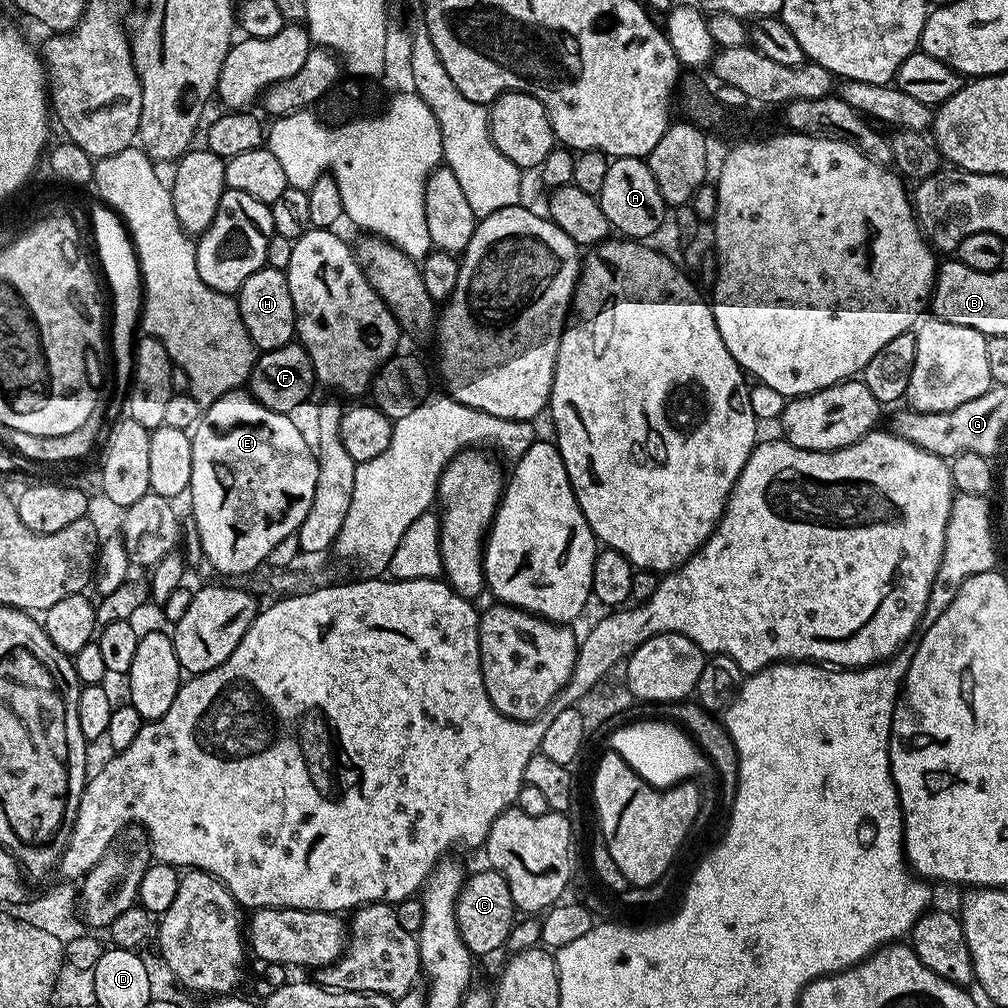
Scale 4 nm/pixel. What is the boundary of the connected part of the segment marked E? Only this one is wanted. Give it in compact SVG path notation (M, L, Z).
M244 390L228 392L219 396L217 400L211 401L203 409L200 421L196 427L191 429L192 449L194 450L194 466L190 474L190 486L188 492L192 496L192 520L196 523L196 532L200 535L200 548L204 556L220 572L228 576L247 577L255 573L256 568L284 539L295 537L296 531L302 526L302 518L310 514L310 506L314 502L314 486L318 486L318 462L313 445L304 437L304 432L292 421L293 417L287 412L275 412L266 406L262 406L251 394Z

